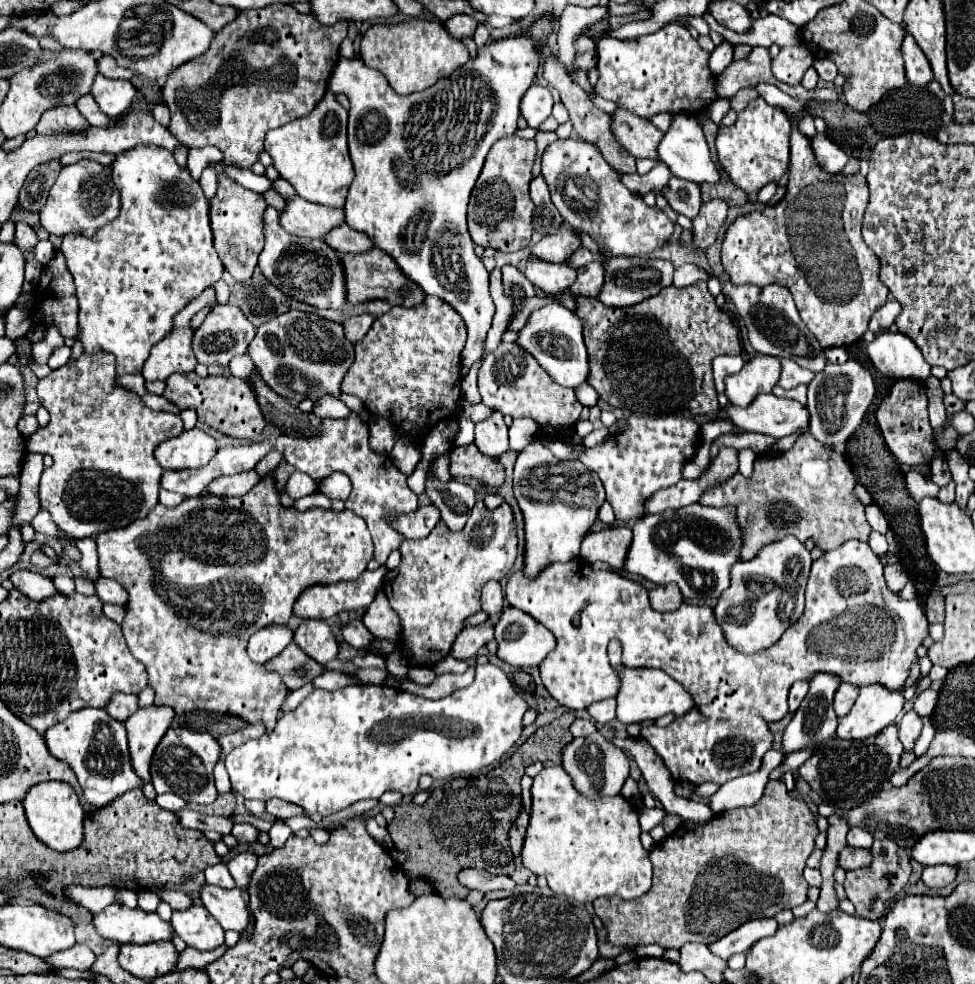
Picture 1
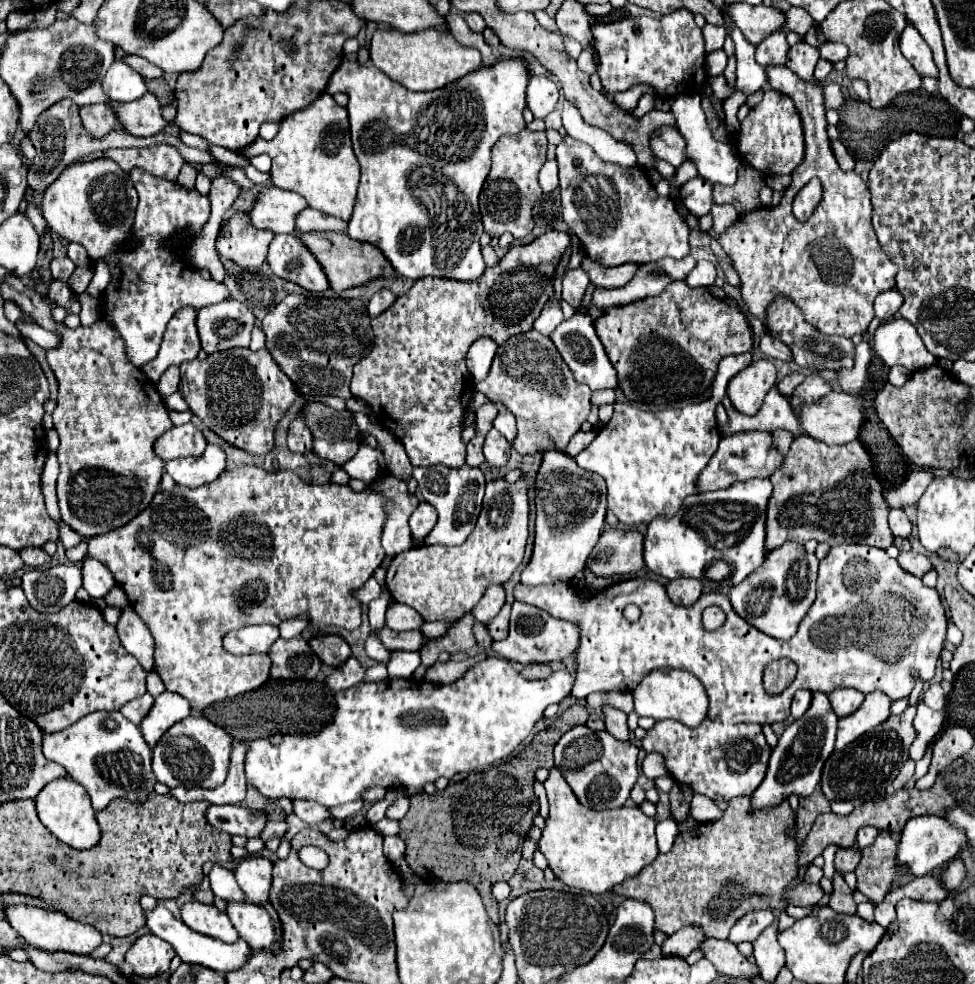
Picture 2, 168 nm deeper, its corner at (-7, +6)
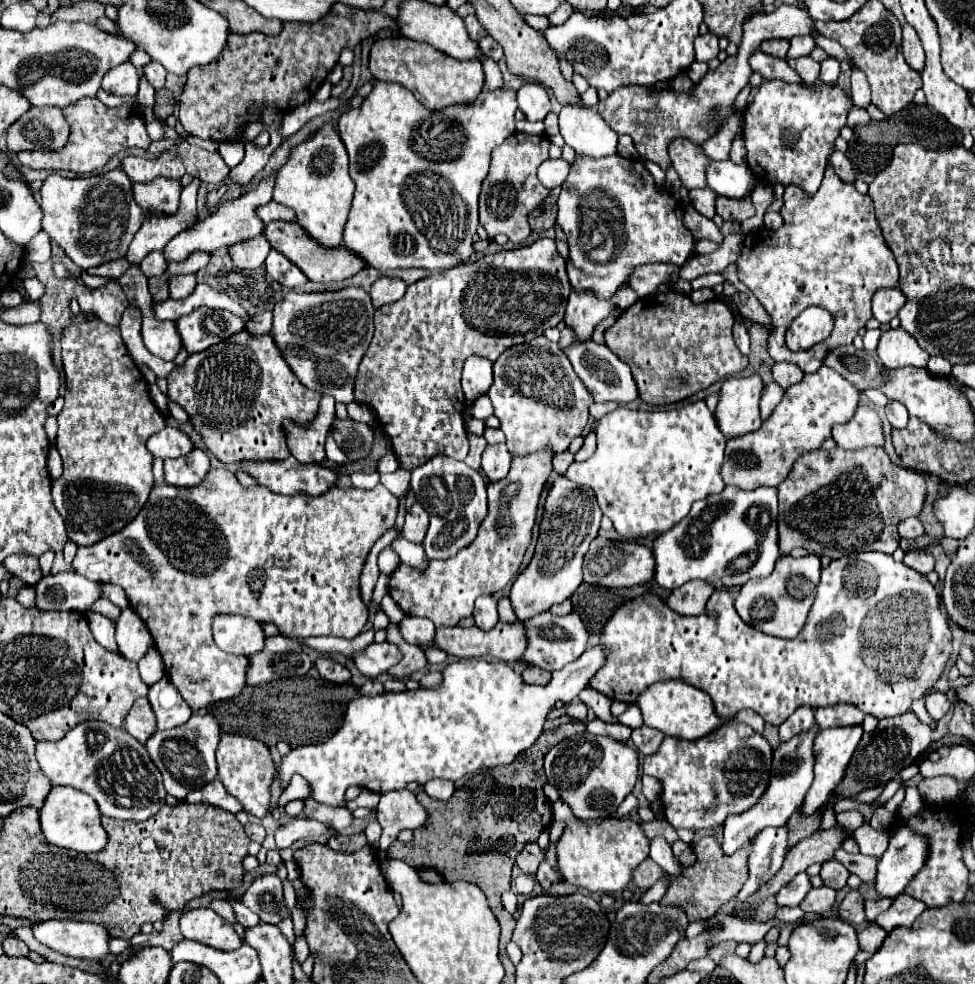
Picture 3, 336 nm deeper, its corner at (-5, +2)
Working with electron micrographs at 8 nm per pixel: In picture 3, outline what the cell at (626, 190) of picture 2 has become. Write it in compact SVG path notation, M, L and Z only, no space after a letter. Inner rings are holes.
M576 156L562 192L558 198L558 224L562 226L568 242L568 258L582 274L568 274L574 290L590 290L598 300L610 300L620 290L632 270L650 262L672 262L682 266L694 252L692 232L682 224L682 206L674 200L670 190L658 188L654 176L632 158L604 156L588 158Z

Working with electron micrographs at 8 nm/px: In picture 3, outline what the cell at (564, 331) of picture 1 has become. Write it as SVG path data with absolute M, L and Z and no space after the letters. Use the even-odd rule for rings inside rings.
M588 340L588 342L572 342L572 346L568 346L564 352L570 358L578 378L582 378L582 382L594 396L594 402L628 404L638 398L638 390L636 390L630 366L626 362L622 362L610 348Z

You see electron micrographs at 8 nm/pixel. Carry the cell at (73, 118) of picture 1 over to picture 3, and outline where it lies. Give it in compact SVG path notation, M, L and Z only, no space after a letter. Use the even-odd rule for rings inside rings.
M30 108L8 128L6 146L28 150L60 150L68 140L68 132L70 126L62 114L62 108Z

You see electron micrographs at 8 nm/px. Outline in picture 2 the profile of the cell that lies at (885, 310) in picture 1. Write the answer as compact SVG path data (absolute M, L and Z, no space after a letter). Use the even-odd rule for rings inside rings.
M898 290L882 292L876 296L876 302L874 302L876 318L882 322L888 322L894 318L894 314L900 310L900 306L902 306L902 294Z

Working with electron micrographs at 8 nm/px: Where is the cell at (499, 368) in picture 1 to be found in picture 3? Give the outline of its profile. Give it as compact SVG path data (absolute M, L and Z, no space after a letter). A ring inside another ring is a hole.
M544 336L512 346L494 362L494 384L488 396L512 456L526 456L542 448L568 450L572 438L580 436L586 428L588 408L594 402L588 388L582 386L582 380L572 370L568 356L556 342Z

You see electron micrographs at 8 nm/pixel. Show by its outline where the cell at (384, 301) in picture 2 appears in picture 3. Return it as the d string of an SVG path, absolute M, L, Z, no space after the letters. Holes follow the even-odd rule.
M384 276L384 278L376 280L372 284L372 290L370 290L374 308L398 302L406 294L406 288L408 288L408 284L404 280L398 280L398 278L386 278Z

